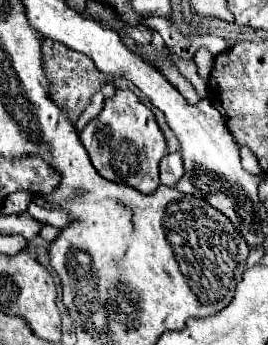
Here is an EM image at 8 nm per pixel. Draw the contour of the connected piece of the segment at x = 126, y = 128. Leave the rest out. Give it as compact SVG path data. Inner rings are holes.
M117 89L111 99L105 99L101 113L85 125L79 139L103 179L125 183L141 193L153 193L161 185L159 163L169 153L167 141L155 121L153 111L145 107L133 91Z

